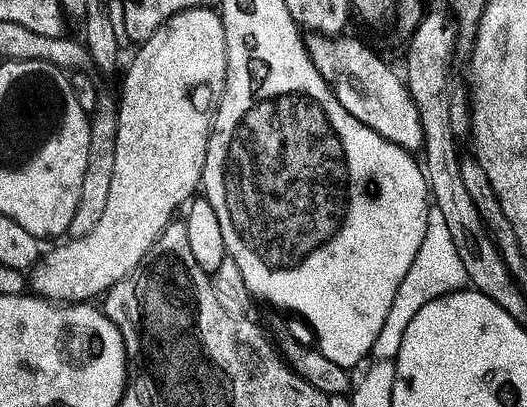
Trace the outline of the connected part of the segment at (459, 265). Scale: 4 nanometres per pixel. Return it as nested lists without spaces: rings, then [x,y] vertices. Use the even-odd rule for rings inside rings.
[[[430,209],[427,220],[427,236],[423,236],[423,248],[415,256],[415,264],[411,264],[411,272],[403,276],[403,284],[399,284],[399,292],[395,296],[395,304],[391,304],[391,312],[387,316],[387,324],[383,324],[383,332],[379,332],[379,340],[375,340],[372,357],[378,362],[392,362],[399,356],[399,348],[403,348],[403,336],[407,336],[407,328],[411,320],[427,308],[435,300],[458,290],[466,289],[467,279],[463,260],[455,248],[455,240],[451,240],[451,232],[447,228],[447,220],[443,220],[443,212]]]

